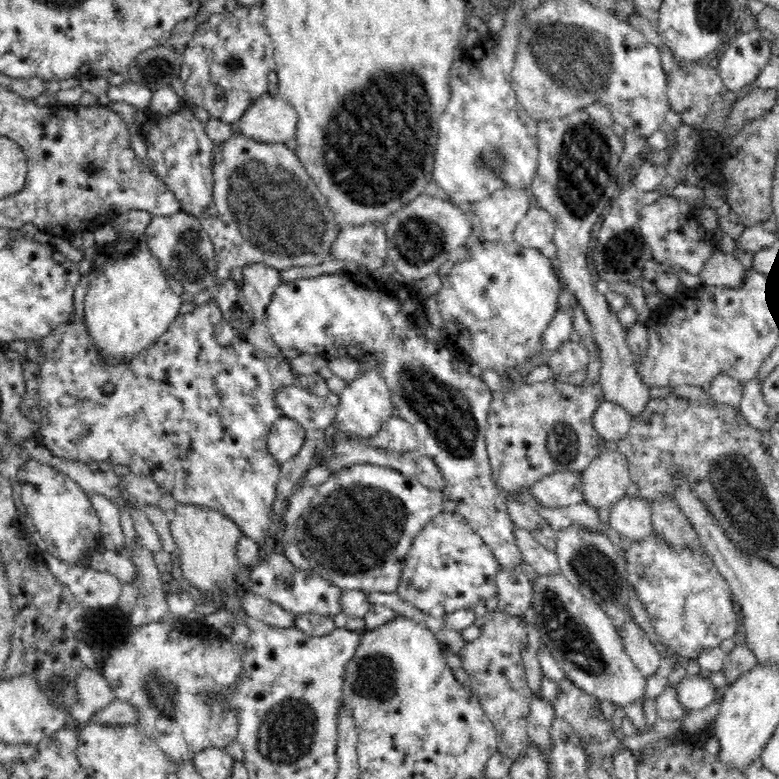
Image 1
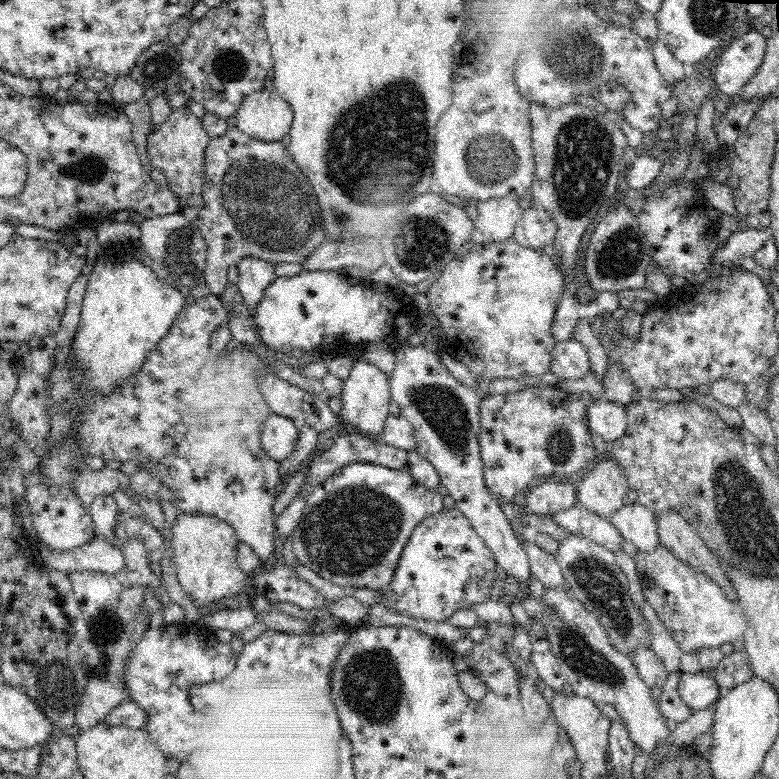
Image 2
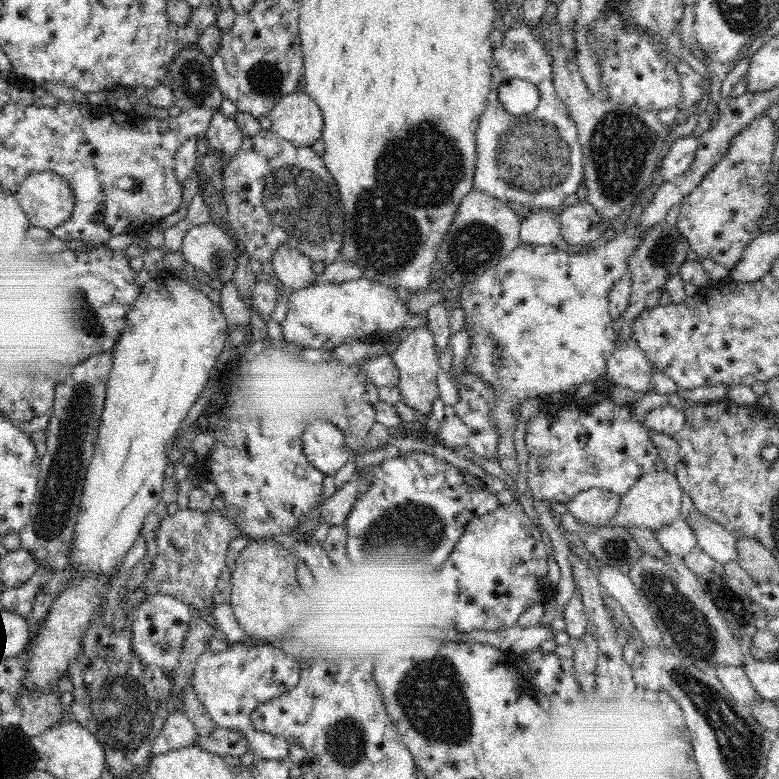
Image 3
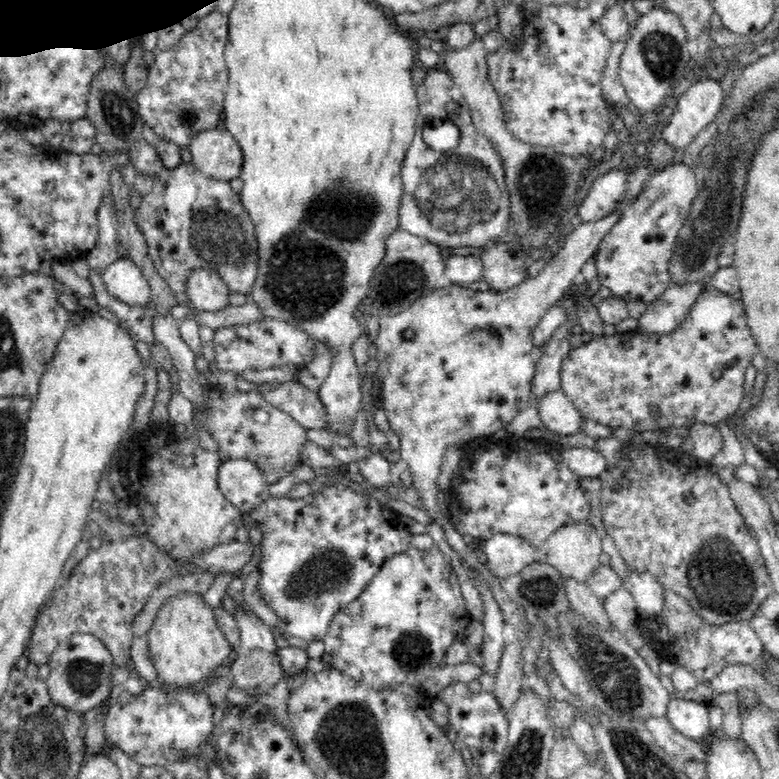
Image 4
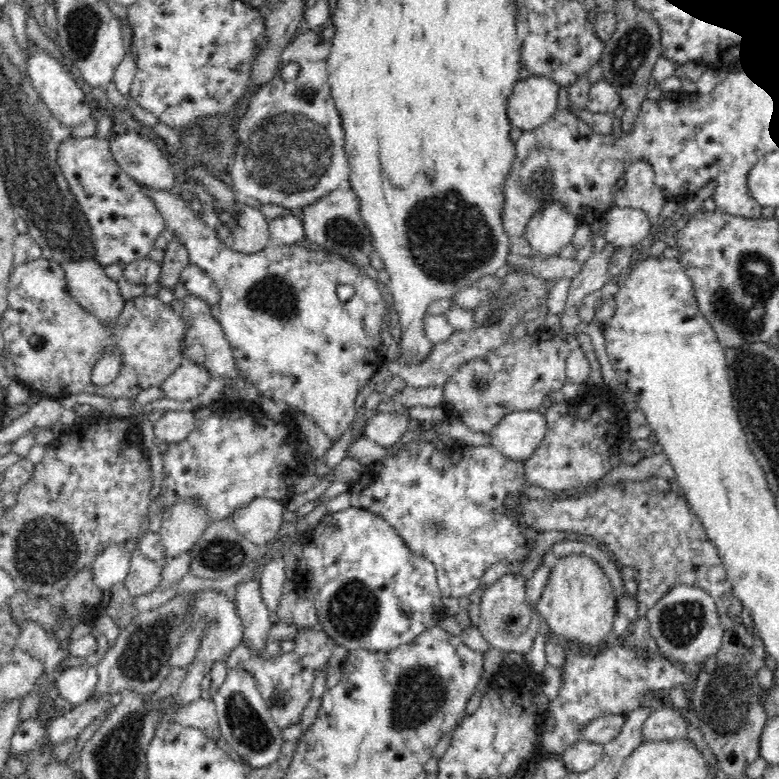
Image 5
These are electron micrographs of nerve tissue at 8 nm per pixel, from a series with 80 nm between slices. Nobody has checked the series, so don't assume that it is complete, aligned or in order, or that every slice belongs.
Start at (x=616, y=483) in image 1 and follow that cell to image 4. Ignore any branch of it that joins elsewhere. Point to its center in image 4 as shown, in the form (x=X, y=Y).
(x=575, y=549)

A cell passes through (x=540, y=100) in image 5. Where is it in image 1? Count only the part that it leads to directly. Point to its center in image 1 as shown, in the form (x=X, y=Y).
(x=271, y=119)

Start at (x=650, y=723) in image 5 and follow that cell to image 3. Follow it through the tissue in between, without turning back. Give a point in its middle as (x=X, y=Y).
(x=179, y=732)

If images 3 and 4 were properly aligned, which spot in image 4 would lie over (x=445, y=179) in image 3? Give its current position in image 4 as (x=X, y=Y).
(x=369, y=218)

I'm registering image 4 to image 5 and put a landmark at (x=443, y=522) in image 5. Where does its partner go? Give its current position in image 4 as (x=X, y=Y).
(x=316, y=567)

